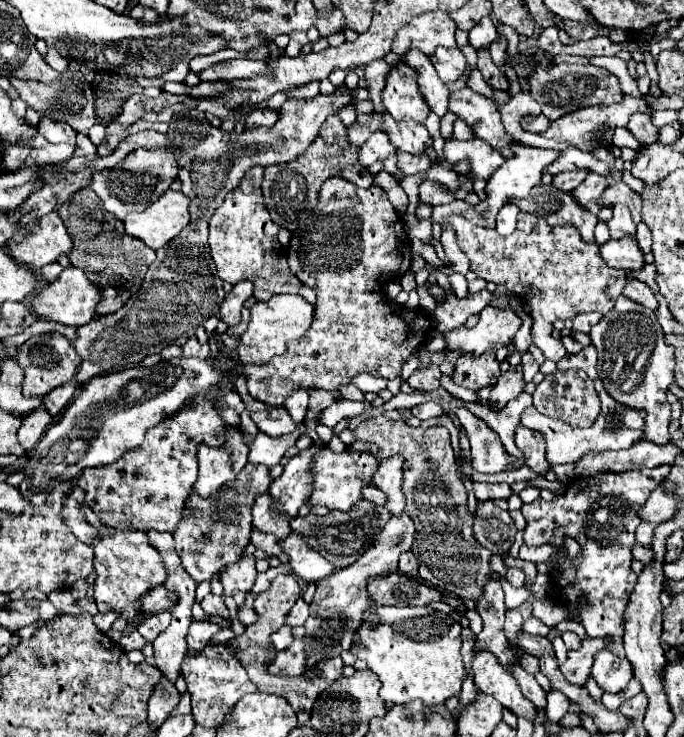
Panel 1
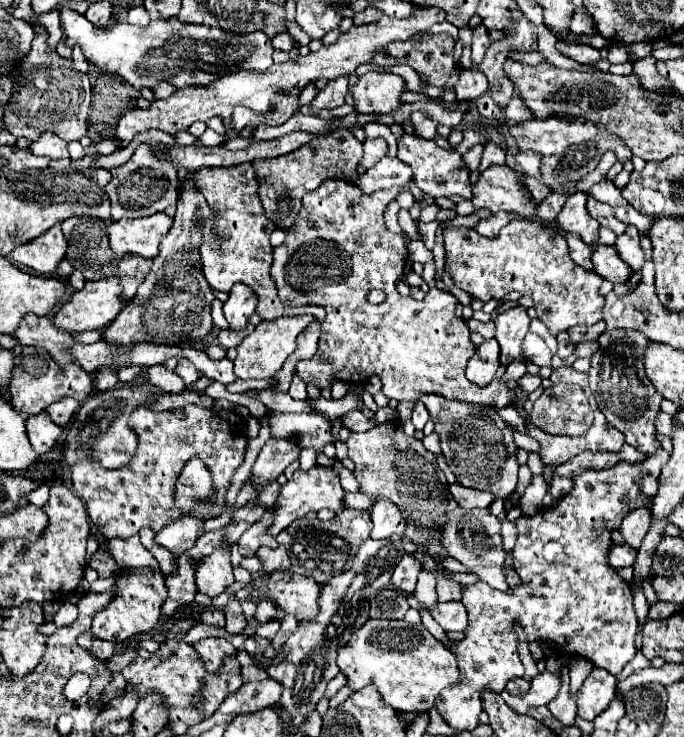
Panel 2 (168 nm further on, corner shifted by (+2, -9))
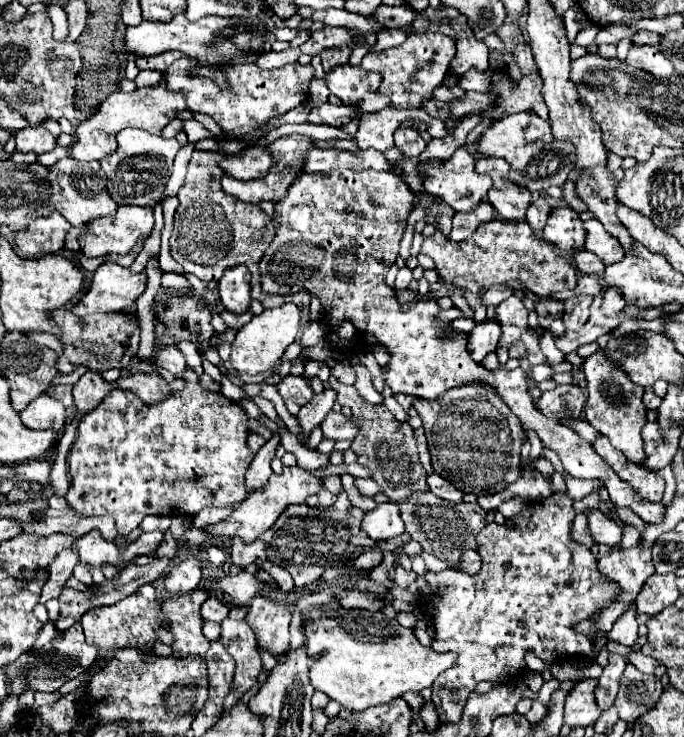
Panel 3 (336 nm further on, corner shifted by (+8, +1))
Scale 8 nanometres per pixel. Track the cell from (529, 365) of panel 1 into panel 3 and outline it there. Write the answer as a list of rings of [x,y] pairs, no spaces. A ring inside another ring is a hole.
[[[538,364],[538,366],[532,366],[532,372],[530,372],[530,380],[532,380],[532,382],[550,380],[550,376],[552,376],[552,370],[550,370],[546,364]]]

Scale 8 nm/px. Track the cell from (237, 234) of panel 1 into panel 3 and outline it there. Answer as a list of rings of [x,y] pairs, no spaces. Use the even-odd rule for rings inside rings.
[[[196,150],[192,154],[186,182],[178,192],[180,206],[174,216],[170,254],[178,264],[182,264],[186,272],[198,276],[210,288],[218,284],[224,268],[232,268],[238,264],[248,266],[248,270],[252,272],[252,300],[258,300],[266,308],[266,304],[272,304],[272,300],[260,288],[258,262],[274,240],[276,228],[272,224],[272,218],[258,204],[246,204],[220,188],[220,180],[226,174],[226,170],[220,166],[220,162],[224,160],[228,160],[224,152]]]

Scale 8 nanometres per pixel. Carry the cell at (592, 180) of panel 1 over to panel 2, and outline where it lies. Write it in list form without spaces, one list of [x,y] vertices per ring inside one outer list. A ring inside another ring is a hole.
[[[586,194],[568,196],[556,218],[556,226],[568,234],[578,234],[590,246],[598,244],[598,222],[586,210]]]

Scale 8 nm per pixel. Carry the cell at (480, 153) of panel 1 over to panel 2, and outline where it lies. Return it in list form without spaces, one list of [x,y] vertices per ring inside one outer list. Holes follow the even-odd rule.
[[[490,166],[482,172],[474,184],[472,202],[476,208],[488,208],[490,212],[504,210],[518,218],[532,218],[536,212],[536,206],[528,196],[528,188],[508,166]]]

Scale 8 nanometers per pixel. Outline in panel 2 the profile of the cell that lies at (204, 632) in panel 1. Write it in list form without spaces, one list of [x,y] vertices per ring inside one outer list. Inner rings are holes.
[[[222,638],[198,640],[194,644],[194,650],[200,654],[206,670],[210,672],[216,672],[218,666],[222,666],[222,658],[236,654],[236,648],[228,640],[222,640]]]

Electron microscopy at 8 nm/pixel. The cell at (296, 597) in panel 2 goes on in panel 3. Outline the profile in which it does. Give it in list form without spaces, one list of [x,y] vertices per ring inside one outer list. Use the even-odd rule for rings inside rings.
[[[256,596],[250,602],[246,622],[256,632],[258,646],[268,648],[272,654],[280,654],[290,646],[290,612],[284,602],[274,602],[264,596]]]

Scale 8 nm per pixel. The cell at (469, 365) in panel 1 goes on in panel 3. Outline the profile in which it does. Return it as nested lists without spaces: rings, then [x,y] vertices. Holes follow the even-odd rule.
[[[484,320],[476,324],[468,338],[468,354],[472,356],[472,360],[482,362],[486,354],[494,352],[498,338],[500,338],[500,324],[496,324],[496,320]]]

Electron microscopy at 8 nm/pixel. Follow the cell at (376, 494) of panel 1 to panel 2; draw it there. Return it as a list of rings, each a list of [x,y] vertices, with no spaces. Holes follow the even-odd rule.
[[[346,494],[344,496],[344,508],[358,508],[358,510],[370,510],[372,508],[372,500],[364,494]]]

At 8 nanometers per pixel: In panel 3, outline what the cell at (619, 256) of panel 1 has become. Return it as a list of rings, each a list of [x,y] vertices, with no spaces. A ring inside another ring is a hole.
[[[596,218],[586,220],[584,226],[588,228],[586,236],[588,252],[594,252],[604,264],[614,264],[624,258],[624,248],[620,246],[620,242],[612,234],[608,234]]]

